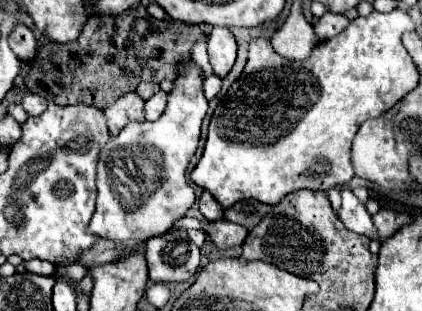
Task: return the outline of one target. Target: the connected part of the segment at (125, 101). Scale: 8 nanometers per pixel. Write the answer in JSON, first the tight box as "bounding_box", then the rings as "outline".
{"bounding_box":[104,93,144,135],"outline":[[[126,93],[116,103],[108,105],[108,109],[104,109],[104,115],[108,121],[108,131],[112,135],[118,135],[126,123],[144,121],[144,99],[138,93]]]}

